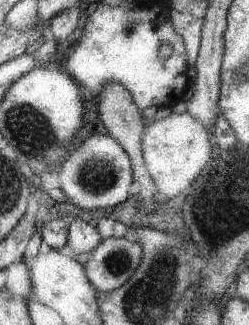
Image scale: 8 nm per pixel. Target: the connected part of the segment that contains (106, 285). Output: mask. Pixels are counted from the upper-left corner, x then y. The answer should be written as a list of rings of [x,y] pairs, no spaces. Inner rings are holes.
[[[124,237],[103,239],[84,265],[89,280],[96,286],[96,289],[99,292],[110,293],[121,288],[135,274],[143,255],[144,248],[137,241],[130,242]]]

